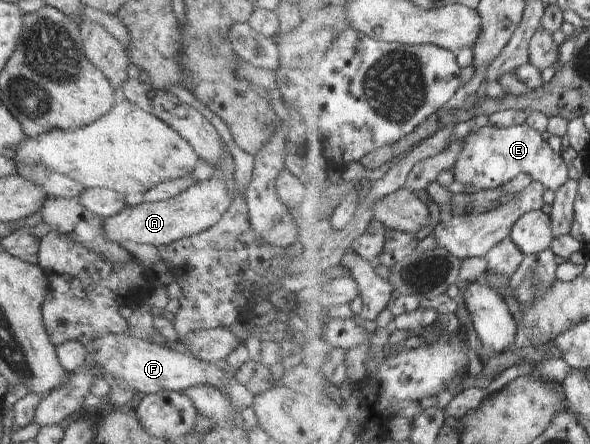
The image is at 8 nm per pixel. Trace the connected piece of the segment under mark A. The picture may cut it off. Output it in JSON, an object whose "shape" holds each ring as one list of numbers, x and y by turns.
{"shape":[[219,175,193,183,181,194,158,203,141,203,126,206,119,214,104,219,106,237,113,242,133,240,137,244,149,244,161,248,172,242,189,238,211,228,229,210,232,199,226,182]]}

